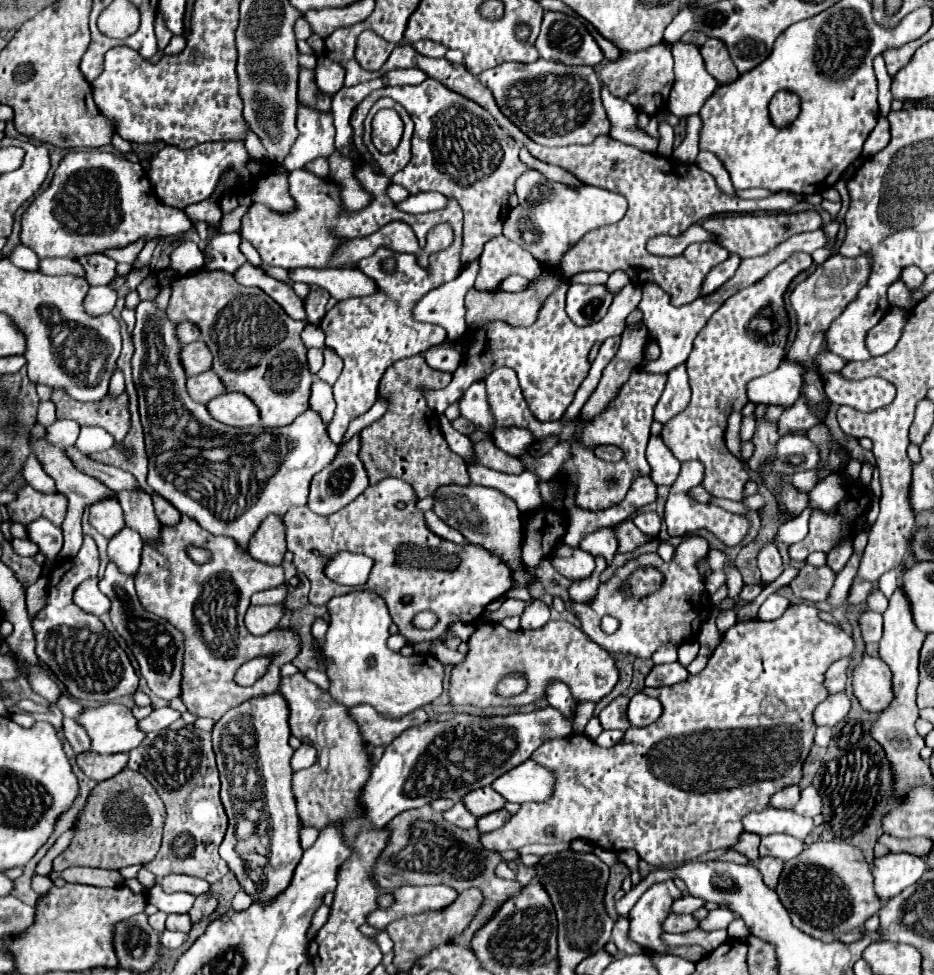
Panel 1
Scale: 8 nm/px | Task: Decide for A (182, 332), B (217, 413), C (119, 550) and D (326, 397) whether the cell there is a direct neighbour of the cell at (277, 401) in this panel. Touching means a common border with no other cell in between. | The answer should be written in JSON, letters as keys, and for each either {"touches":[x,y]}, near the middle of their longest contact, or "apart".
{"A":{"touches":[194,324]},"B":{"touches":[249,399]},"C":"apart","D":{"touches":[310,393]}}

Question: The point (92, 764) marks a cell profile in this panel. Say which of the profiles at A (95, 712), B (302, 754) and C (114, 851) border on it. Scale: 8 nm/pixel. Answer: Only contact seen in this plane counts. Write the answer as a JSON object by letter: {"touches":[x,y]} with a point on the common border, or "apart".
{"A":{"touches":[108,754]},"B":"apart","C":{"touches":[112,775]}}

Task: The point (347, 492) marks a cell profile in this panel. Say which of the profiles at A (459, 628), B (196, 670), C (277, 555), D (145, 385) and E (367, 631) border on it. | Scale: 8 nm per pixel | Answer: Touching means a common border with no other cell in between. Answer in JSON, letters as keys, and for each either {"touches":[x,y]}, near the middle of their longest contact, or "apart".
{"A":"apart","B":"apart","C":"apart","D":{"touches":[320,471]},"E":"apart"}

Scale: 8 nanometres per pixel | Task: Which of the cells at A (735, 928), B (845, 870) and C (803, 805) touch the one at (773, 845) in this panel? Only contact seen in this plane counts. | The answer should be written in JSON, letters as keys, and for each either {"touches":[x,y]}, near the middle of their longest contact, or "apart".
{"A":"apart","B":{"touches":[797,854]},"C":"apart"}

